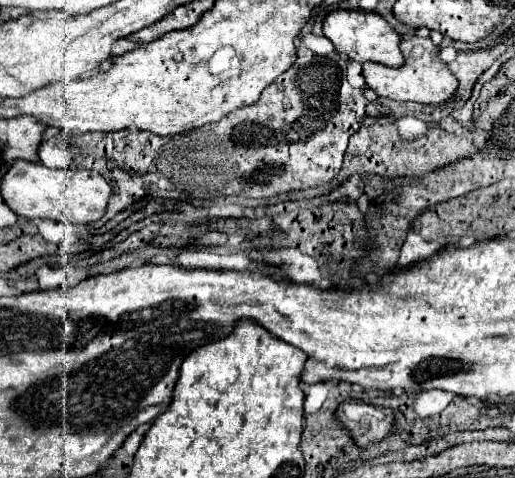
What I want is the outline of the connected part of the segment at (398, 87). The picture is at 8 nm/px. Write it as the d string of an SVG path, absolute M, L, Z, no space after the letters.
M410 37L400 43L400 51L404 55L404 65L398 69L390 69L380 63L364 63L362 65L362 75L366 81L366 87L376 91L380 97L394 99L394 101L414 101L414 103L424 103L424 105L438 105L448 101L456 89L458 81L448 69L446 63L440 61L440 51L432 43L430 37Z

